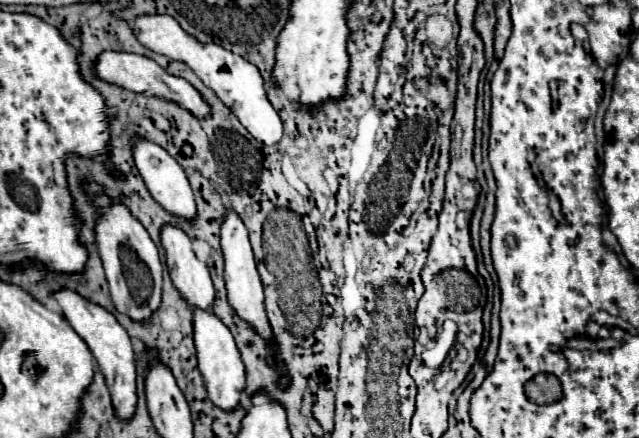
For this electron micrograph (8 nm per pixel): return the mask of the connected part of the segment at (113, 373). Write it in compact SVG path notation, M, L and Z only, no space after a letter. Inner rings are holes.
M70 289L54 293L54 299L58 299L58 303L64 311L64 317L68 319L68 323L74 327L74 331L86 341L88 349L92 351L92 355L98 363L98 369L102 371L106 385L110 389L114 415L120 421L130 421L136 413L138 395L136 395L136 355L134 355L128 333L124 331L124 327L116 321L116 317L112 313L108 313L100 305L86 301L84 297L80 297L78 293L74 293Z

